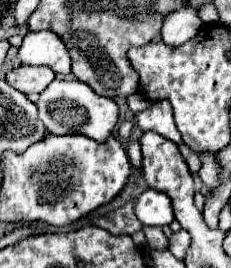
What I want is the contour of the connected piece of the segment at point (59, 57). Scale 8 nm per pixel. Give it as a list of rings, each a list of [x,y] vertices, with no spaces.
[[[49,30],[29,32],[19,48],[19,58],[23,64],[49,66],[63,76],[71,72],[71,56],[67,52],[67,46],[55,32]]]

